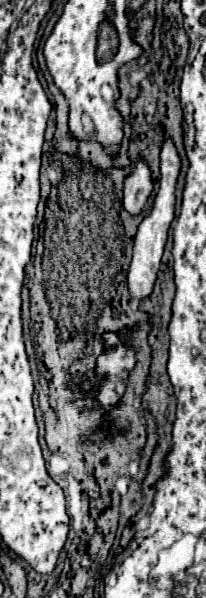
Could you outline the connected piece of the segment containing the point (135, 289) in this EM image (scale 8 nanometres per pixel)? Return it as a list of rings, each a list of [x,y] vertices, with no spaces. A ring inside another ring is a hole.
[[[166,141],[162,145],[160,157],[162,157],[160,191],[154,199],[154,209],[140,223],[136,239],[134,239],[134,257],[132,257],[130,269],[128,269],[130,299],[146,299],[146,297],[152,295],[154,283],[156,283],[156,273],[158,273],[158,267],[160,267],[162,251],[164,251],[164,243],[166,243],[166,237],[168,237],[168,229],[170,229],[170,223],[174,219],[174,187],[176,187],[176,179],[178,179],[178,173],[180,173],[180,157],[178,157],[178,153],[176,153],[176,149],[170,141]]]

